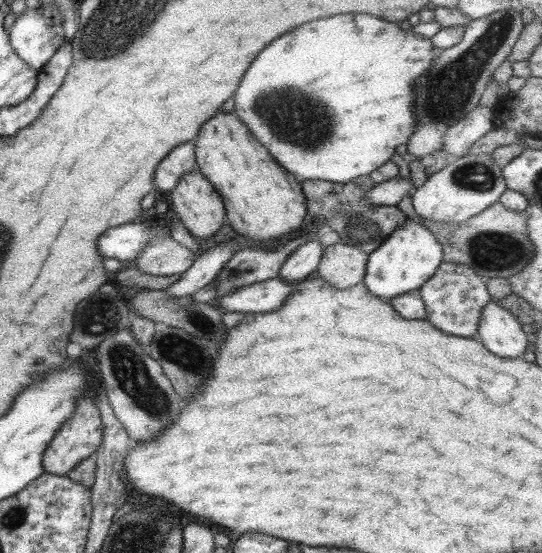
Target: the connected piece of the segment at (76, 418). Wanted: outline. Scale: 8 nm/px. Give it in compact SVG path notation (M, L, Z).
M78 398L74 407L74 416L68 419L68 422L64 422L62 428L56 432L42 458L44 471L52 475L68 475L80 462L96 455L103 440L104 425L96 404L90 399Z

